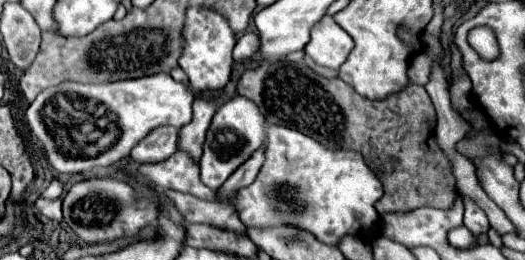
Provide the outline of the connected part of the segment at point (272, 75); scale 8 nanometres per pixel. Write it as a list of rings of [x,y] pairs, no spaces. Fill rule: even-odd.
[[[261,63],[255,69],[247,69],[243,77],[239,79],[237,93],[251,99],[263,113],[267,123],[291,127],[295,131],[301,131],[315,141],[323,143],[329,149],[353,149],[359,151],[365,157],[365,163],[373,169],[373,173],[383,183],[383,197],[377,201],[375,209],[377,213],[393,213],[393,211],[413,211],[417,207],[437,207],[437,209],[449,209],[453,207],[455,199],[459,197],[455,187],[455,177],[451,171],[451,159],[443,153],[443,149],[437,145],[437,139],[433,131],[429,129],[429,137],[421,137],[419,129],[427,129],[427,123],[435,123],[435,107],[427,95],[427,91],[421,85],[409,85],[401,93],[389,95],[381,101],[369,101],[355,93],[353,87],[349,87],[339,77],[325,79],[317,73],[313,73],[305,63]]]

